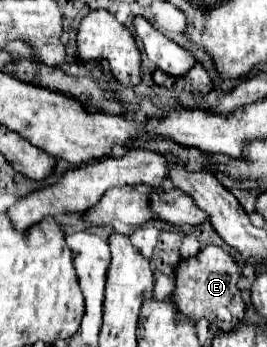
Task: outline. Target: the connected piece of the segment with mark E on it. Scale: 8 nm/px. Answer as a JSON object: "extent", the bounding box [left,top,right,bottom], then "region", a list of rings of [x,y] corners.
{"extent":[173,245,245,331],"region":[[[209,245],[203,251],[199,251],[195,257],[189,257],[181,261],[175,269],[177,275],[177,287],[173,291],[173,299],[181,311],[181,315],[199,321],[201,317],[207,317],[213,325],[217,325],[223,331],[231,331],[243,321],[245,315],[245,301],[237,287],[237,281],[241,277],[241,267],[229,255],[217,245]]]}

